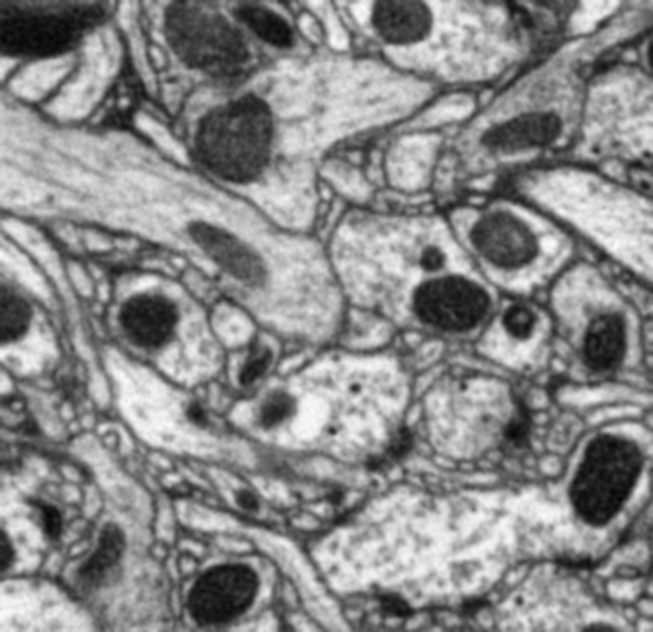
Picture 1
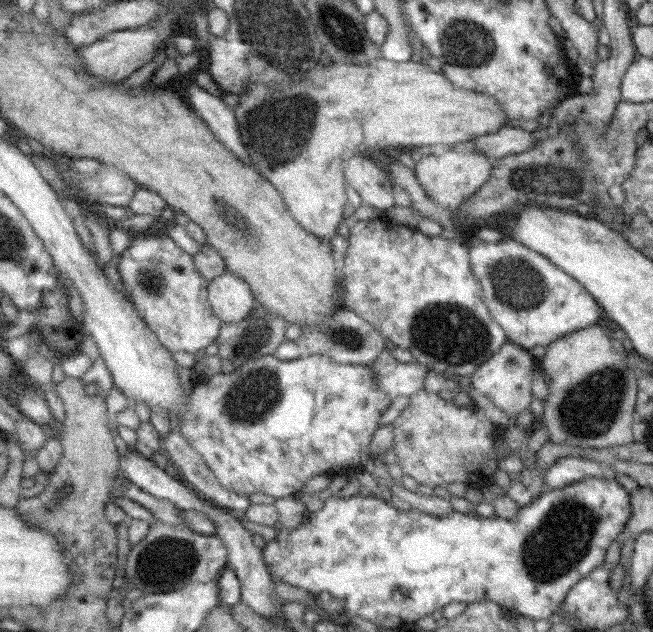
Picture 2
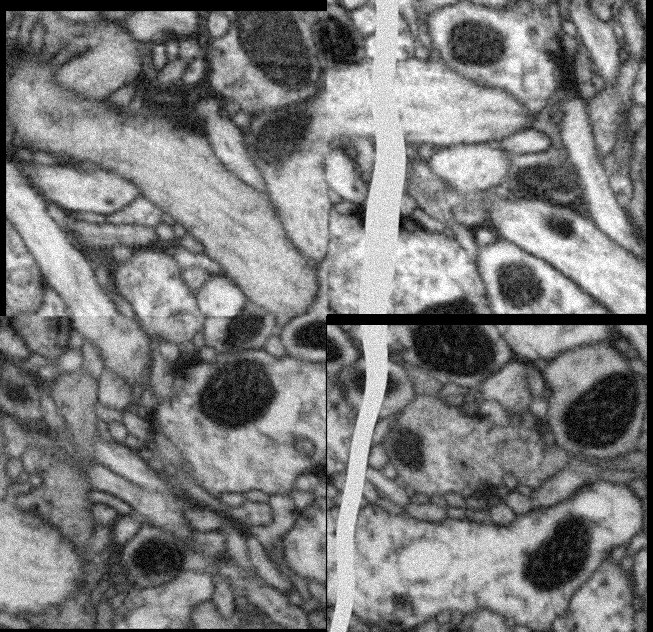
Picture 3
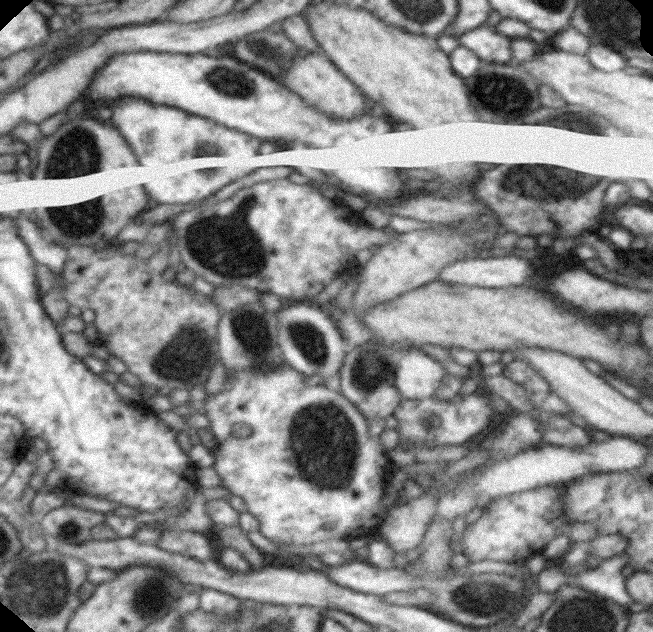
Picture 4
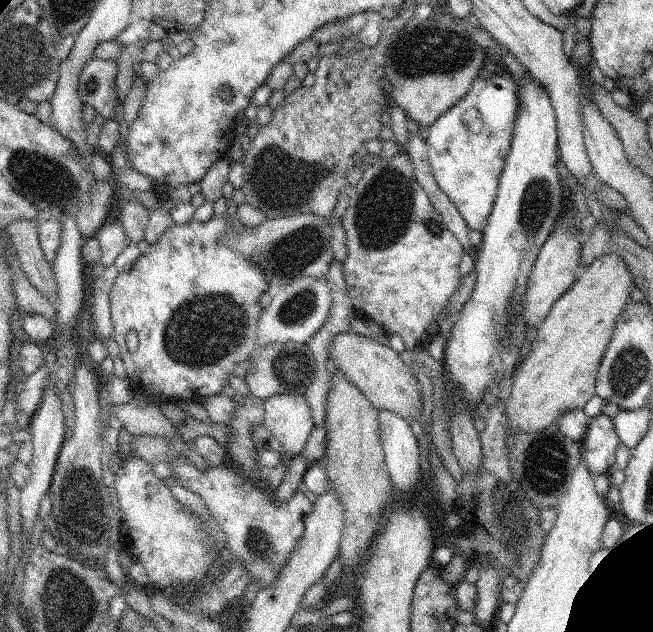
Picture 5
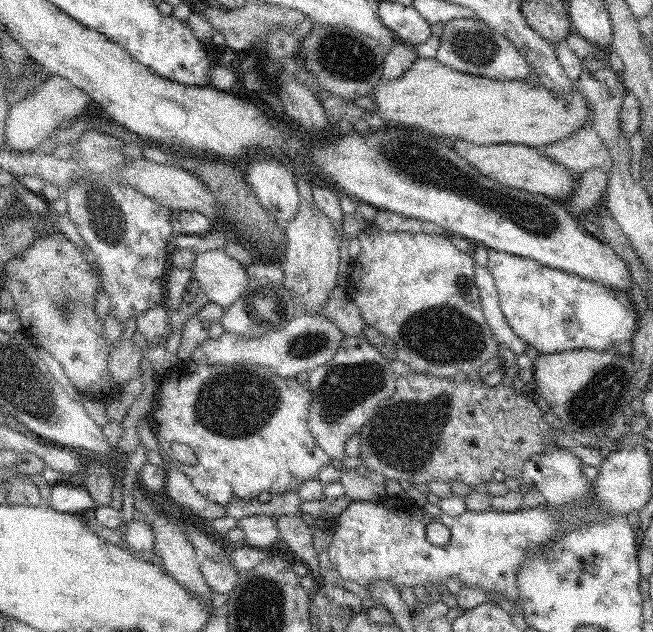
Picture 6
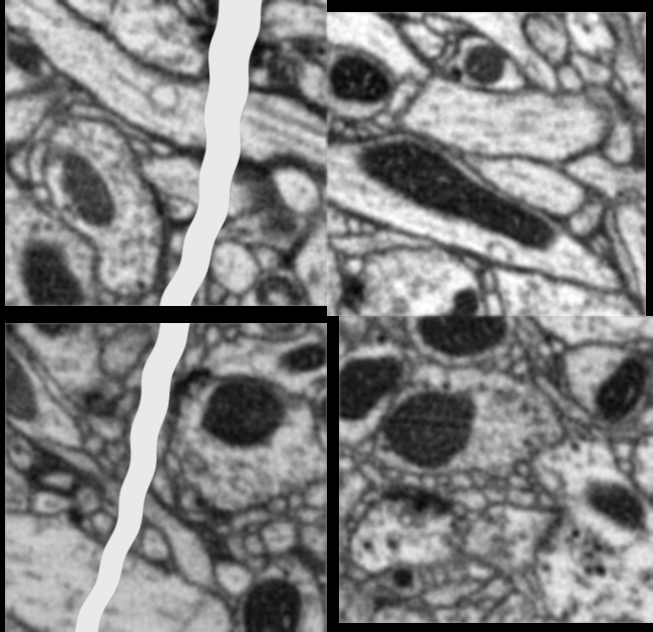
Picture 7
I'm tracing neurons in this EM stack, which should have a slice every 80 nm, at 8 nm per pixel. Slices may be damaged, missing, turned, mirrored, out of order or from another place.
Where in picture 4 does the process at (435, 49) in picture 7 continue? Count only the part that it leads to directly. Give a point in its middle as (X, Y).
(488, 45)

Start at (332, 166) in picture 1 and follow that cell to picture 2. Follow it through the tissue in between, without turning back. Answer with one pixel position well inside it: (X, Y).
(375, 188)

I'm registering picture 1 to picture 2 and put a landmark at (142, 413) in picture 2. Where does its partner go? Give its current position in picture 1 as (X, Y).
(168, 451)

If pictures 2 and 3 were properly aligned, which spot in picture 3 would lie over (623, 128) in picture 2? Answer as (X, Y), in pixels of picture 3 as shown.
(630, 127)

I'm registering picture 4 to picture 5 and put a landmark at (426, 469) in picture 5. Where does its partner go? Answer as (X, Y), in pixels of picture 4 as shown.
(490, 252)

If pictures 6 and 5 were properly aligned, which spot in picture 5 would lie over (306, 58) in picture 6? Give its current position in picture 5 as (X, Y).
(515, 493)

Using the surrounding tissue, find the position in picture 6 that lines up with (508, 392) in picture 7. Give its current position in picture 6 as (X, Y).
(484, 399)

